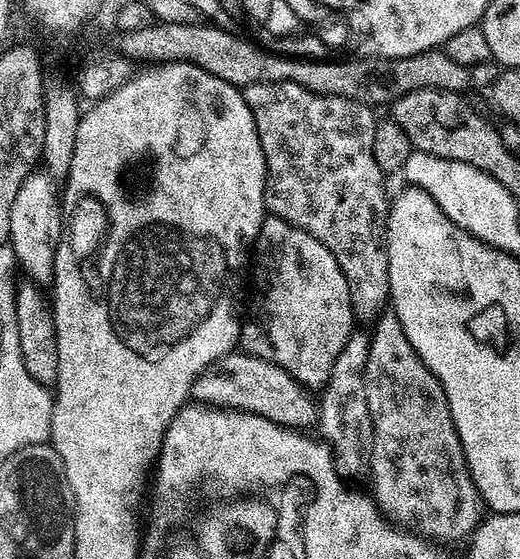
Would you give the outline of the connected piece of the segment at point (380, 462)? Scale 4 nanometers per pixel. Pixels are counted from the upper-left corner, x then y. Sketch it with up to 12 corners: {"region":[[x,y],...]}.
{"region":[[373,321],[364,394],[382,515],[434,542],[484,519],[436,374]]}

